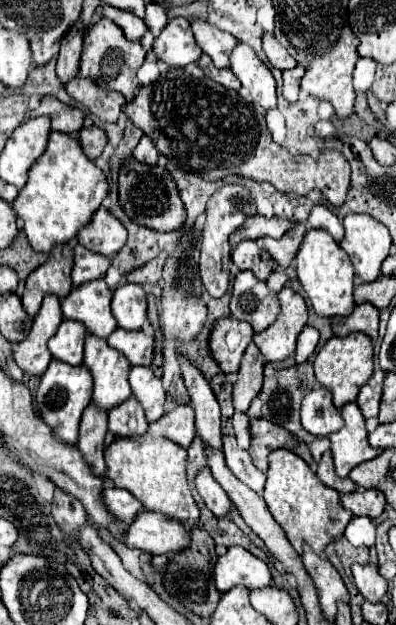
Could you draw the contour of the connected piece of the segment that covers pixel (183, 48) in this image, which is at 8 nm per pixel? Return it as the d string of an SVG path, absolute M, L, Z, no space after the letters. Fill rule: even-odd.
M183 17L171 19L161 35L153 43L153 53L169 67L185 67L201 57L201 49L195 43L189 21Z

